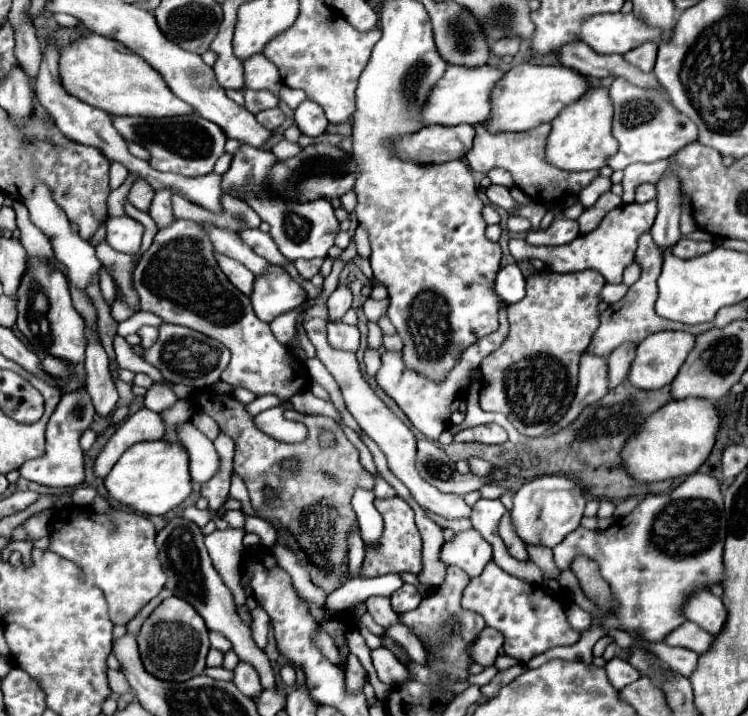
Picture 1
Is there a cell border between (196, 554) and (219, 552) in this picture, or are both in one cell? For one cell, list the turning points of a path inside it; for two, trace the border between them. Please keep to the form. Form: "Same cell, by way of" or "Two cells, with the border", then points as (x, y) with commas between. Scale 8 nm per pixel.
Two cells, with the border (204, 536), (204, 544), (212, 559), (212, 563), (215, 569), (217, 569), (217, 571), (221, 574), (223, 581), (231, 588), (237, 608)

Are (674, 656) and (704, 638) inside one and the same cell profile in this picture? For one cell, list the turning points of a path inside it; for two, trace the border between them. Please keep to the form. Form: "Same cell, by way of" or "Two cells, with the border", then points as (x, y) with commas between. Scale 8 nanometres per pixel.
Two cells, with the border (663, 642), (669, 644), (670, 646), (686, 647), (691, 651), (695, 651), (695, 653), (698, 653), (699, 655)

